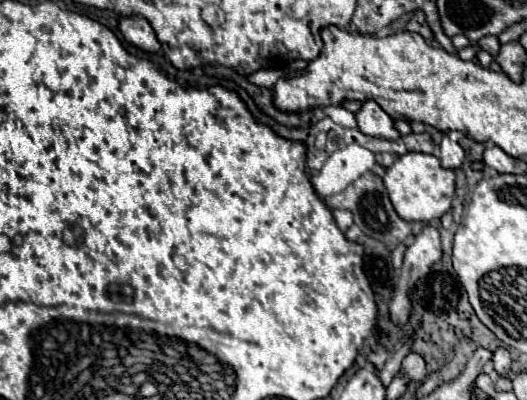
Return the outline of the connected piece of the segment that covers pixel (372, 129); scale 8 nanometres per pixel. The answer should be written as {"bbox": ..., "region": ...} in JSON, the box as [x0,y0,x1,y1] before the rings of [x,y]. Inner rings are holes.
{"bbox":[356,100,400,140],"region":[[[374,100],[364,102],[356,118],[358,118],[358,128],[366,136],[386,138],[386,140],[396,140],[400,136],[400,132],[394,128],[394,120]]]}

